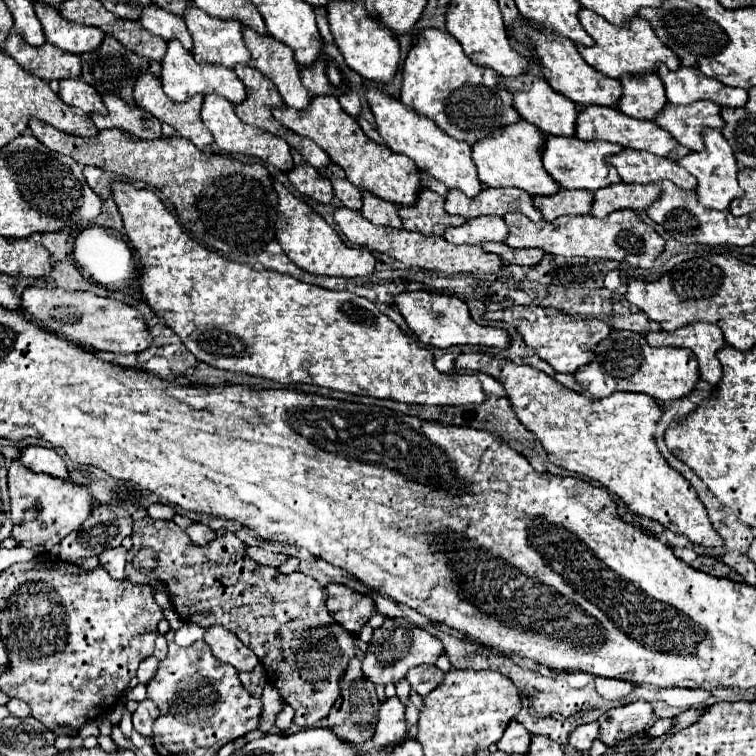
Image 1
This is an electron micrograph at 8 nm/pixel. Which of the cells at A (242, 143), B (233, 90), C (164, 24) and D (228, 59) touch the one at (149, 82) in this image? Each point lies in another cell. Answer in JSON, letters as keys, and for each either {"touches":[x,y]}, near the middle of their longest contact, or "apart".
{"A":{"touches":[205,124]},"B":{"touches":[172,99]},"C":"apart","D":"apart"}

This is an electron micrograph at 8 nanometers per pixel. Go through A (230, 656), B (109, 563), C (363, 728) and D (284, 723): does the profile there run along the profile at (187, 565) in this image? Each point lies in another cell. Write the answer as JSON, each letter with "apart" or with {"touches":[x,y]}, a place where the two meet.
{"A":{"touches":[238,638]},"B":{"touches":[125,564]},"C":{"touches":[339,688]},"D":{"touches":[293,711]}}

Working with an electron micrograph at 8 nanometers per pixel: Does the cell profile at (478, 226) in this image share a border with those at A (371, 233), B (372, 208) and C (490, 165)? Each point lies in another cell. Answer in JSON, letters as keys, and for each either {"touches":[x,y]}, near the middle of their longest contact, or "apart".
{"A":{"touches":[460,243]},"B":"apart","C":"apart"}

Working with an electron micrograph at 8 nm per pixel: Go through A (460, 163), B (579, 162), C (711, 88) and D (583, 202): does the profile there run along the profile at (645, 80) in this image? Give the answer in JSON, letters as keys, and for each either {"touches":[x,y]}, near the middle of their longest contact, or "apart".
{"A":"apart","B":"apart","C":{"touches":[663,85]},"D":"apart"}

